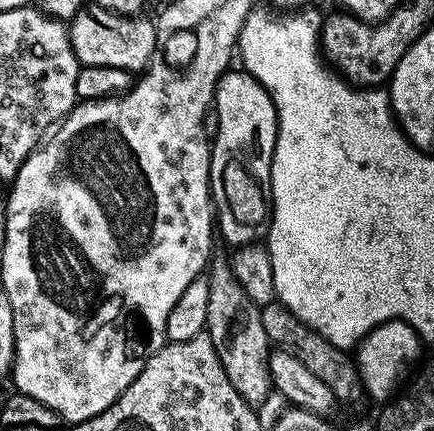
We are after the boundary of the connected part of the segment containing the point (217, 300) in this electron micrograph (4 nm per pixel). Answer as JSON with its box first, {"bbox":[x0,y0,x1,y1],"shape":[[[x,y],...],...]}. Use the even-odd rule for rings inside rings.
{"bbox":[204,259,272,406],"shape":[[[215,259],[208,268],[210,290],[208,292],[208,318],[204,329],[212,346],[228,374],[228,382],[236,386],[240,398],[252,406],[260,405],[272,390],[270,382],[270,354],[272,345],[268,334],[264,334],[262,308],[236,282],[236,274],[225,259]]]}

